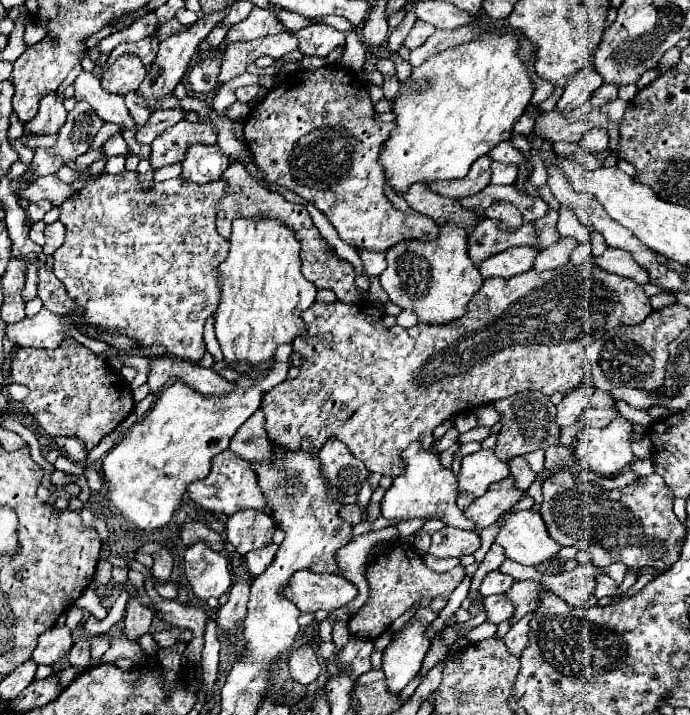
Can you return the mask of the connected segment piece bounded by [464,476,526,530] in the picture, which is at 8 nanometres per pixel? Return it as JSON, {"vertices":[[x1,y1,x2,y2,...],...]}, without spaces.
{"vertices":[[508,476,506,480,494,484,490,488,490,492,476,498,472,502,472,506,464,512,464,516,472,518,478,526,478,530,484,530,486,526,494,524,502,516,502,512,506,512,506,508,510,510,522,498,526,498,526,492,516,488,516,478,514,476]]}

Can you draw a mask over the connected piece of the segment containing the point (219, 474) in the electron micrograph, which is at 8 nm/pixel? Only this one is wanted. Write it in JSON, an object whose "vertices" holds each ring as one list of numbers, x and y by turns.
{"vertices":[[230,450,220,452,218,456,214,456,210,474,204,480,192,482,188,486,188,498,194,500,198,506,202,506,206,510,226,512,226,514,234,514,234,512,246,510,246,508,266,510,266,500,264,500,264,496,262,496,262,492,256,484,256,476,254,476,254,470,252,470,250,462,242,460,240,456,236,456]]}

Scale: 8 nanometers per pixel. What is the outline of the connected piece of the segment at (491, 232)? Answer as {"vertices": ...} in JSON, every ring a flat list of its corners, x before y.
{"vertices":[[484,218,476,226,476,230,472,234,468,234,468,254,476,268,480,268,482,260,486,260,498,252,504,252,506,248,522,246,522,244,526,244,526,246,538,244,534,224,522,224,522,228,514,230,514,232,502,232,494,220]]}

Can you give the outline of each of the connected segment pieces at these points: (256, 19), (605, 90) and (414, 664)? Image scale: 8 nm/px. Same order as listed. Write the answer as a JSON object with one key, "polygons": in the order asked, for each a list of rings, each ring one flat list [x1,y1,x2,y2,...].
{"polygons":[[[254,8,246,20,234,24,228,30,226,38,228,38,228,42,238,42,238,40,254,40,264,34,274,36,274,34,282,34,282,32,286,32,286,28,278,20,276,12]],[[602,84,602,88,598,88,598,92,594,92,594,96,590,98,590,104,604,106,616,98,618,98,618,86,616,84]],[[412,622,396,632,394,640,386,646,382,658,382,670,390,692,400,692,422,668,422,660,430,648,428,638,430,624]]]}

